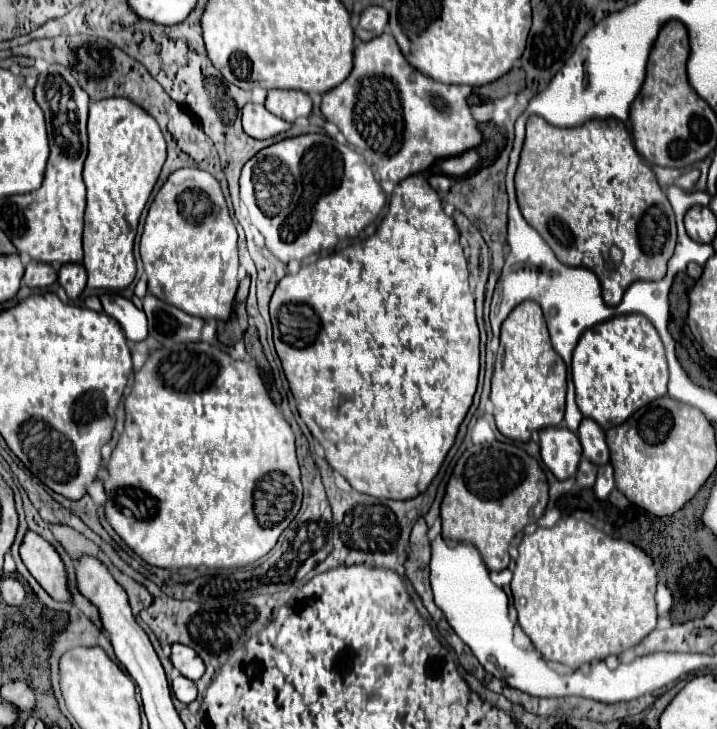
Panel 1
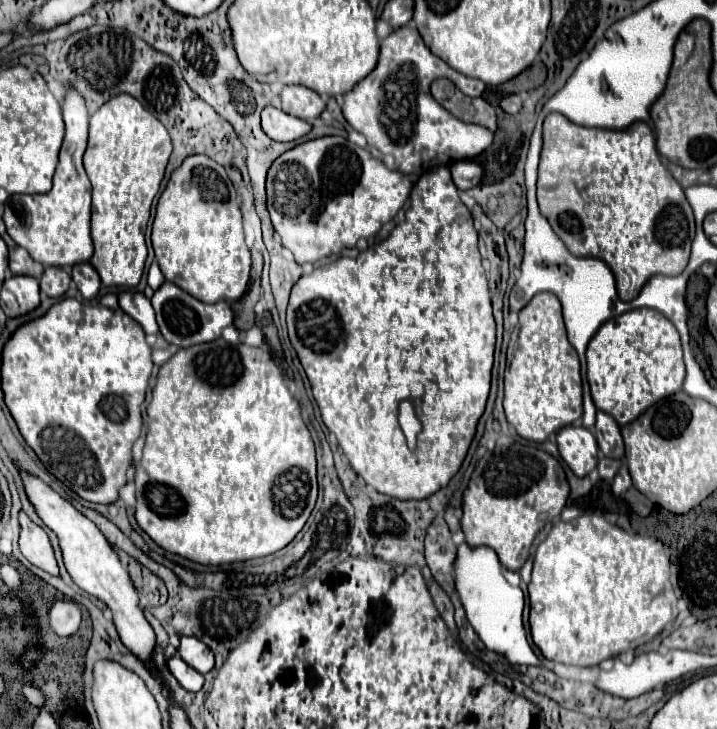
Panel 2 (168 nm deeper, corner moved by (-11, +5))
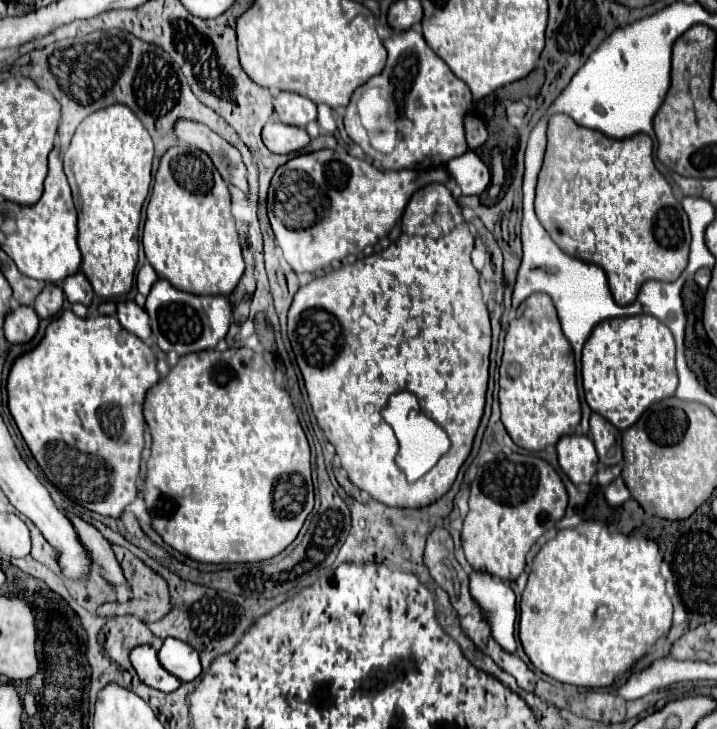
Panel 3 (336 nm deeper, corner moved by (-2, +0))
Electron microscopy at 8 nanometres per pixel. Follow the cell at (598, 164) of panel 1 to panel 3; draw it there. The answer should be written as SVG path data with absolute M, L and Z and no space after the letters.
M552 115L548 123L548 149L536 187L538 221L564 253L606 271L612 297L618 305L630 305L644 281L676 281L688 265L688 217L682 205L678 205L672 187L656 169L652 149L654 145L648 135L610 139L600 131L580 127L568 115Z

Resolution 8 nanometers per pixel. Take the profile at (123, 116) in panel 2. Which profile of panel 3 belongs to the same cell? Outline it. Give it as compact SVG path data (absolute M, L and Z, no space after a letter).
M124 105L104 107L88 115L62 157L78 211L78 247L84 263L80 271L84 271L100 297L118 297L132 289L140 243L140 209L150 187L152 157L154 145L150 135Z

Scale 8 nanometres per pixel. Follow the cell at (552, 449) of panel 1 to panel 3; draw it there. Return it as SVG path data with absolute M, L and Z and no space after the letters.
M566 435L558 441L558 463L574 485L590 483L596 473L598 455L594 443L586 435Z

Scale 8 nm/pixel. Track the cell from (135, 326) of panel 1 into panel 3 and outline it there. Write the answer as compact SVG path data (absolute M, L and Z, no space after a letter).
M120 301L118 303L118 313L116 313L118 321L122 323L122 327L130 333L134 333L136 337L140 337L142 341L146 341L150 337L150 321L148 321L148 313L138 307L134 301Z

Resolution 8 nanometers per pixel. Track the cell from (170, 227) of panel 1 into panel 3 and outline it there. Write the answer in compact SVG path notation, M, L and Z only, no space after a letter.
M176 145L162 155L146 209L142 245L158 277L178 289L228 295L238 285L244 259L230 213L228 185L204 151Z

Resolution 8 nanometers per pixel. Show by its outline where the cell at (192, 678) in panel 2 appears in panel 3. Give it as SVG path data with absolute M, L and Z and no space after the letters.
M152 645L134 647L130 651L130 663L132 663L134 671L138 673L140 681L152 689L170 693L180 687L180 681L170 677L170 673L166 673L166 669L162 669L162 665L158 665L156 649Z

